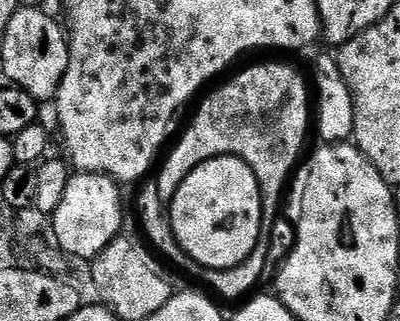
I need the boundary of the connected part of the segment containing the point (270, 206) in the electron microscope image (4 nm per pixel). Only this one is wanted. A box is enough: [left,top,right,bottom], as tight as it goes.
[156,64,312,234]

